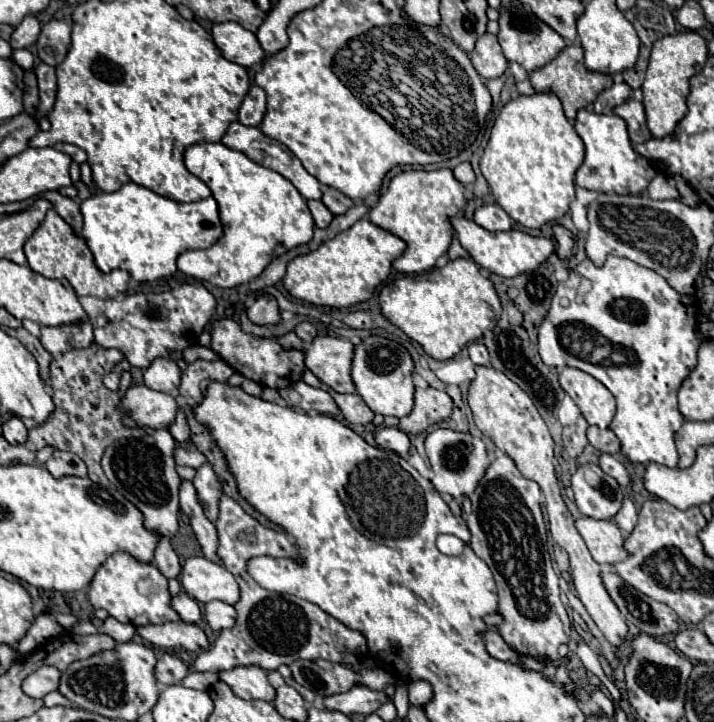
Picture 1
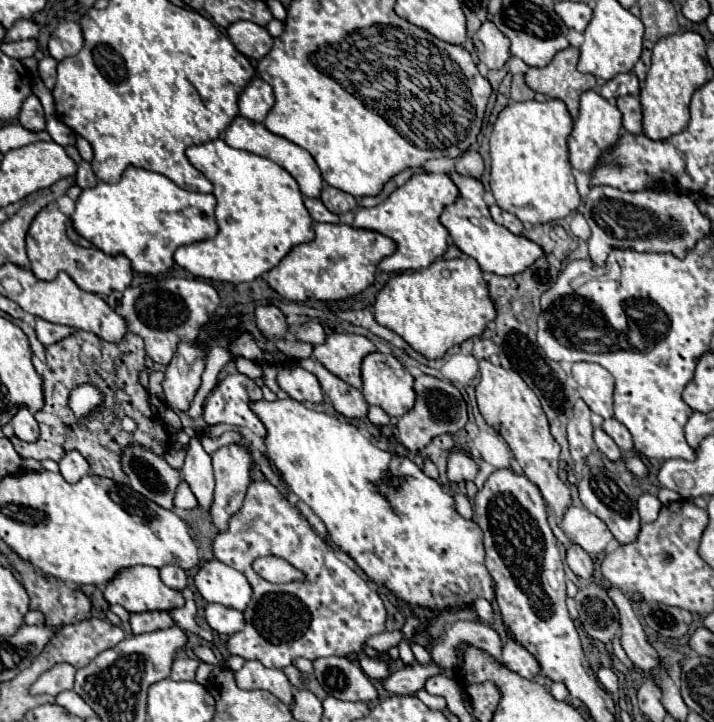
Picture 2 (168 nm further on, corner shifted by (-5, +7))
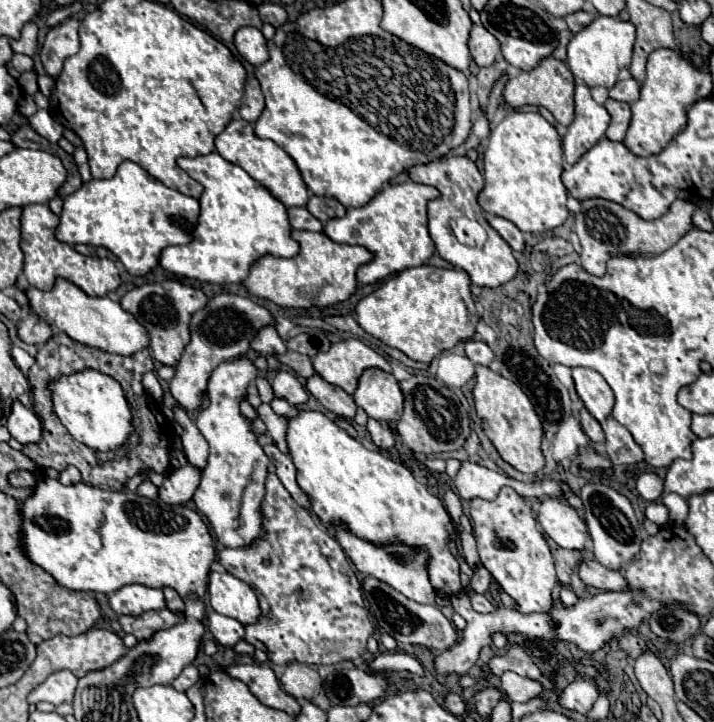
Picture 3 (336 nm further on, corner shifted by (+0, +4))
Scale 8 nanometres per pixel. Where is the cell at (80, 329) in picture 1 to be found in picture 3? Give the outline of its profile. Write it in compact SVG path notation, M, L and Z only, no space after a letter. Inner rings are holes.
M25 313L21 317L21 321L19 321L19 337L25 343L31 343L31 345L41 347L43 343L47 343L53 337L53 331L35 313Z

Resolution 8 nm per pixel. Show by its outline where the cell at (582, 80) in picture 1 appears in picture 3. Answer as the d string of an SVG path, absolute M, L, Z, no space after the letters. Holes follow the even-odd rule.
M545 57L533 71L523 71L519 77L507 81L503 99L509 107L521 107L521 105L539 107L539 105L543 105L553 113L557 123L567 127L573 121L573 107L575 107L573 89L575 89L575 79L573 79L573 73L569 71L567 63L563 63L555 57Z

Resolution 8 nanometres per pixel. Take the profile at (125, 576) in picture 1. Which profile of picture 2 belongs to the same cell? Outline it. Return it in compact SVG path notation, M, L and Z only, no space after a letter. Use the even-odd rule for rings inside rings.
M132 566L118 572L118 576L106 584L104 598L110 604L124 606L128 612L172 610L184 606L182 594L168 588L152 566Z

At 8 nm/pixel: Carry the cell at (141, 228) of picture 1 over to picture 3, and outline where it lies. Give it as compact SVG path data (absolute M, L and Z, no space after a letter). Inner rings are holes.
M123 161L111 179L91 179L81 189L65 197L61 223L55 237L63 243L105 247L135 275L147 275L159 265L159 255L167 245L193 241L191 229L197 225L199 201L165 187L133 161Z

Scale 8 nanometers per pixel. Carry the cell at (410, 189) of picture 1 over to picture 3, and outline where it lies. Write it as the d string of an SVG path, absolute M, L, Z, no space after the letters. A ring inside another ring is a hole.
M415 181L385 185L367 205L347 209L347 215L341 219L329 219L323 233L337 243L363 245L373 251L373 261L359 267L357 279L361 283L375 283L407 267L423 265L435 253L435 243L427 231L427 203L437 197L439 191L435 187Z

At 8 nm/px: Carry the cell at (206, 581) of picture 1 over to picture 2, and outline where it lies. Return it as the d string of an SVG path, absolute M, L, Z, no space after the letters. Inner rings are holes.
M216 558L196 572L194 584L206 602L218 602L240 612L244 612L252 598L252 586L246 576Z

